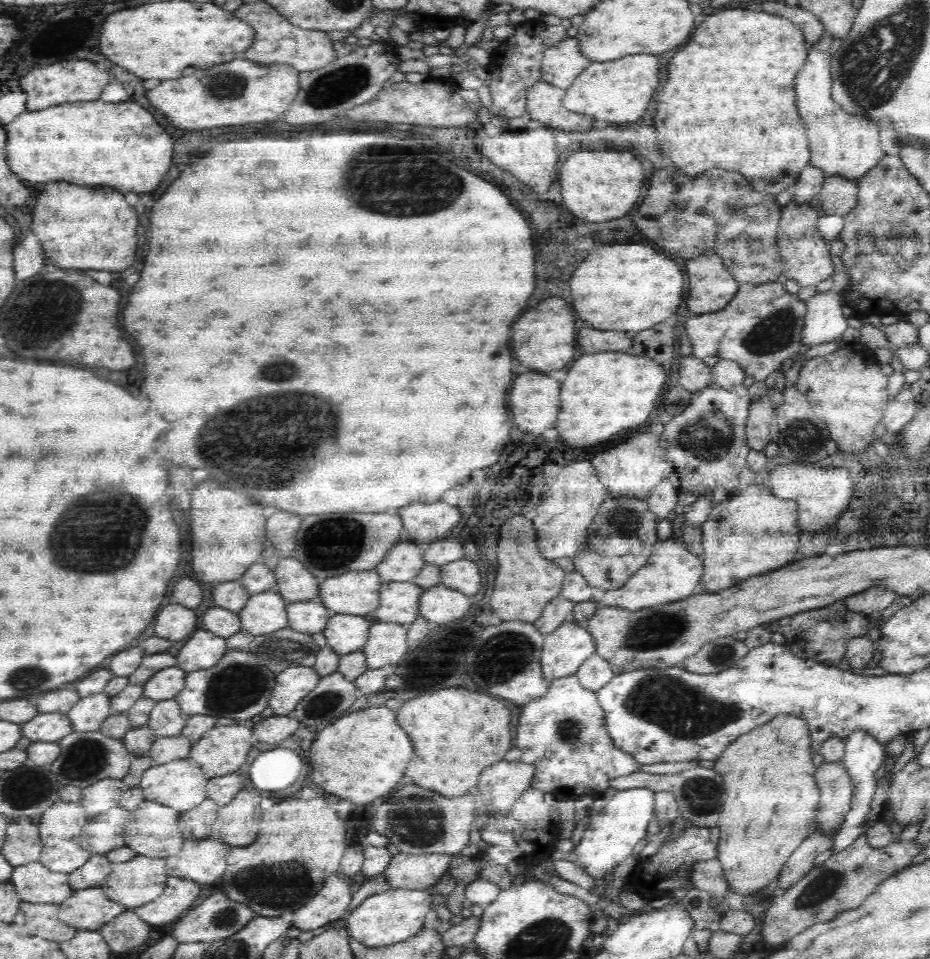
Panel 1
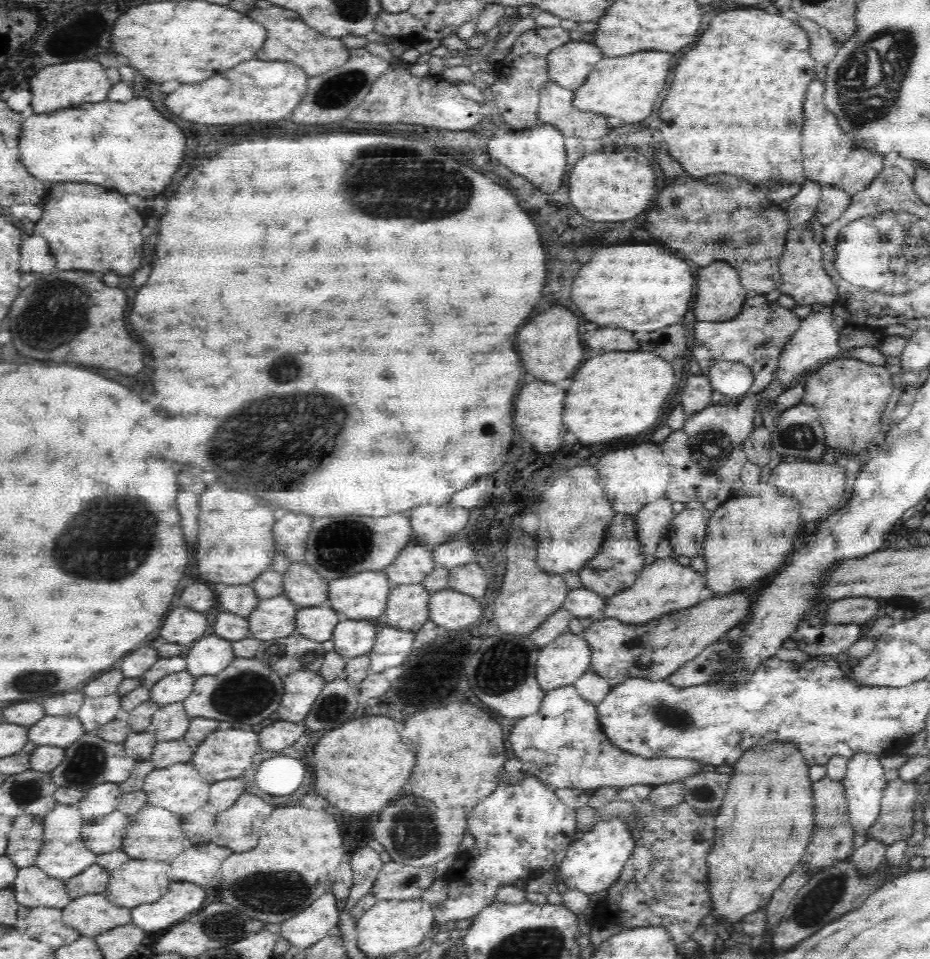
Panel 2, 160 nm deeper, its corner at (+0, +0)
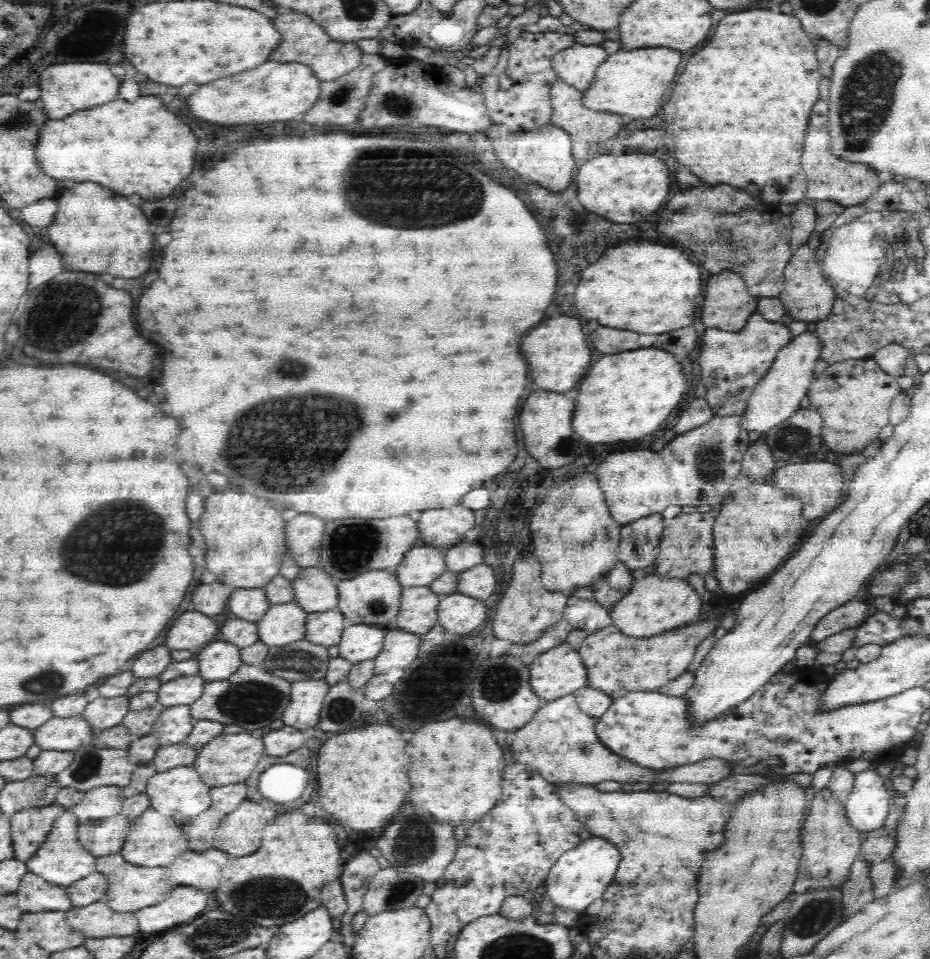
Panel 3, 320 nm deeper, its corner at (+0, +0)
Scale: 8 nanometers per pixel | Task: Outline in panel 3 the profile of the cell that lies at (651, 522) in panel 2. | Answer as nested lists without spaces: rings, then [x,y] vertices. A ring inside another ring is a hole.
[[[662,513],[640,516],[623,525],[618,551],[619,560],[631,568],[645,568],[655,562],[664,528]]]

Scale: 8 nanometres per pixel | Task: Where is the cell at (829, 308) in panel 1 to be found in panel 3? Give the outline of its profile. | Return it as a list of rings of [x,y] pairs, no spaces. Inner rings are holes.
[[[808,329],[793,336],[786,346],[780,348],[767,376],[754,388],[752,396],[748,399],[744,412],[744,429],[764,434],[801,408],[800,401],[807,395],[808,388],[814,380],[815,364],[822,358],[823,348],[824,341],[818,333],[810,332]]]

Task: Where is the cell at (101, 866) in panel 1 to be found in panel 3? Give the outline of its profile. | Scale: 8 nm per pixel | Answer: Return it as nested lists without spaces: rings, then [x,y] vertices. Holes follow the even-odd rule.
[[[95,871],[64,888],[74,907],[84,907],[93,901],[104,900],[108,885],[108,876]]]

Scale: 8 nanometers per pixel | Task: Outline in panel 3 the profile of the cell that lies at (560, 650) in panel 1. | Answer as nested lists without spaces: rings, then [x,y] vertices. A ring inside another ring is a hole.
[[[567,640],[539,654],[531,663],[531,685],[546,701],[574,692],[587,683],[583,656]]]

